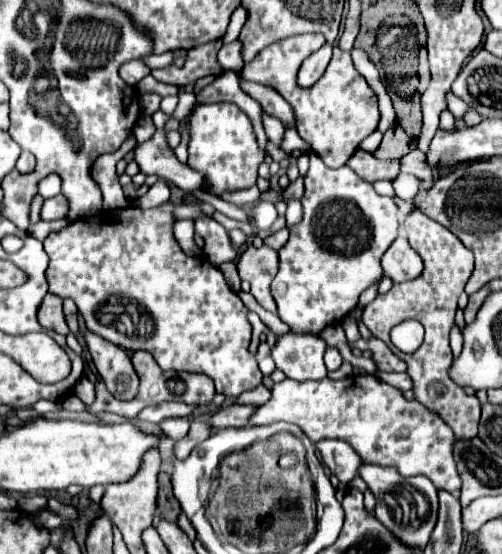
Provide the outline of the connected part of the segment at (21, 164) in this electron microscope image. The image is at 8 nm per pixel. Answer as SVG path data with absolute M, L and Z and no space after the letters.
M22 152L18 161L16 162L16 169L20 173L29 173L32 172L36 165L35 157L28 152Z

